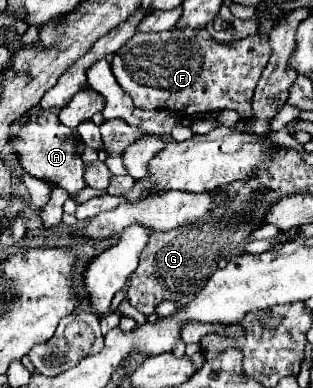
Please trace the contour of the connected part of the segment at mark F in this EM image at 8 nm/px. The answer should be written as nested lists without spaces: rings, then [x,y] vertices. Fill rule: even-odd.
[[[175,28],[135,34],[131,42],[123,44],[121,50],[115,52],[111,68],[119,86],[129,92],[133,104],[141,110],[167,108],[183,116],[197,116],[229,108],[243,120],[249,120],[253,116],[253,90],[269,62],[269,56],[271,46],[263,34],[223,44],[213,40],[205,28]],[[147,56],[157,56],[159,60],[147,60]]]

